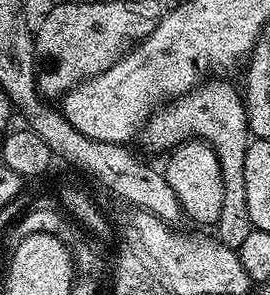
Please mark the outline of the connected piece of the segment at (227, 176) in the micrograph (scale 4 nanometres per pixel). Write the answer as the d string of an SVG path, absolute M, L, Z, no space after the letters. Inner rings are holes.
M210 77L191 93L162 106L145 123L143 139L153 150L168 151L182 142L200 140L216 152L223 172L223 212L219 237L227 248L237 251L253 231L251 212L247 212L247 184L243 184L243 160L247 160L251 135L242 91L221 78L224 77Z

